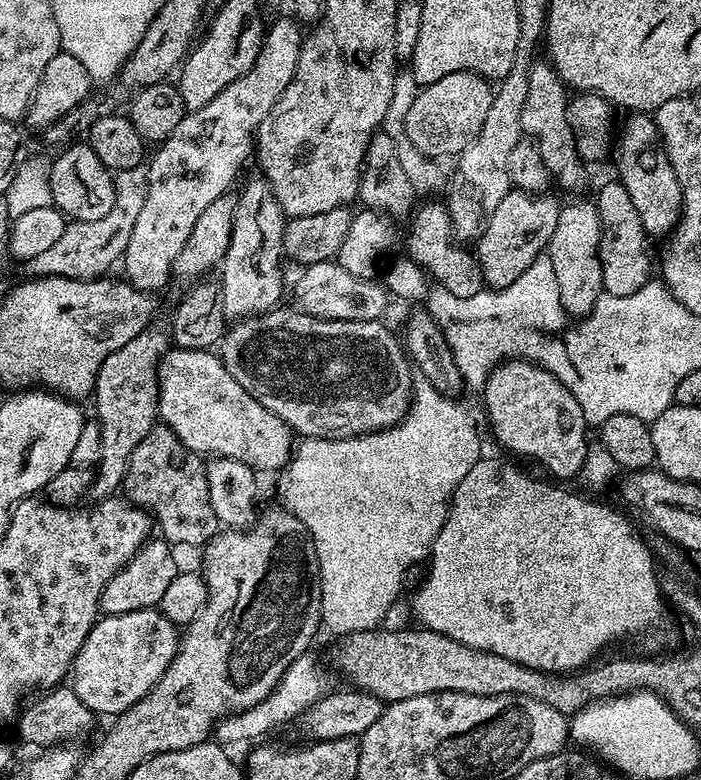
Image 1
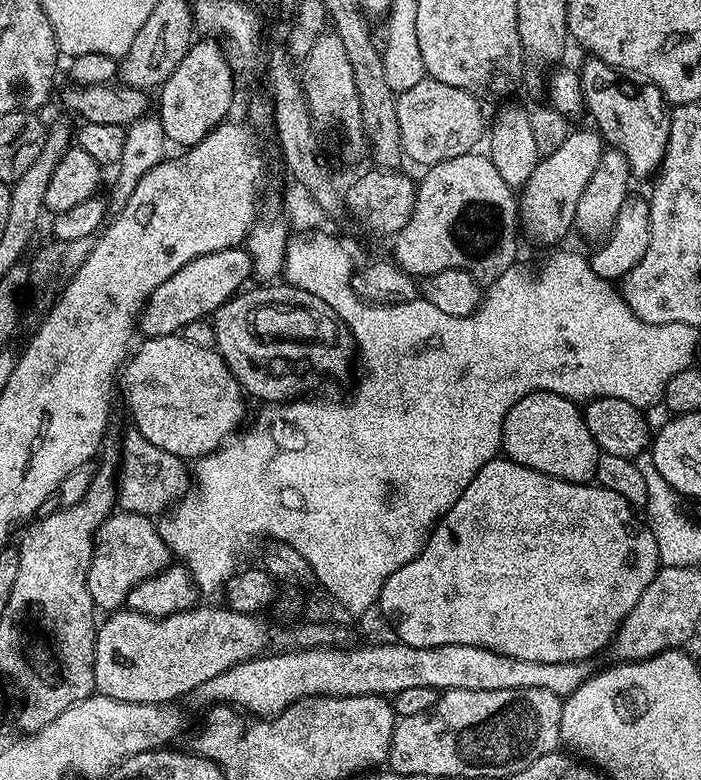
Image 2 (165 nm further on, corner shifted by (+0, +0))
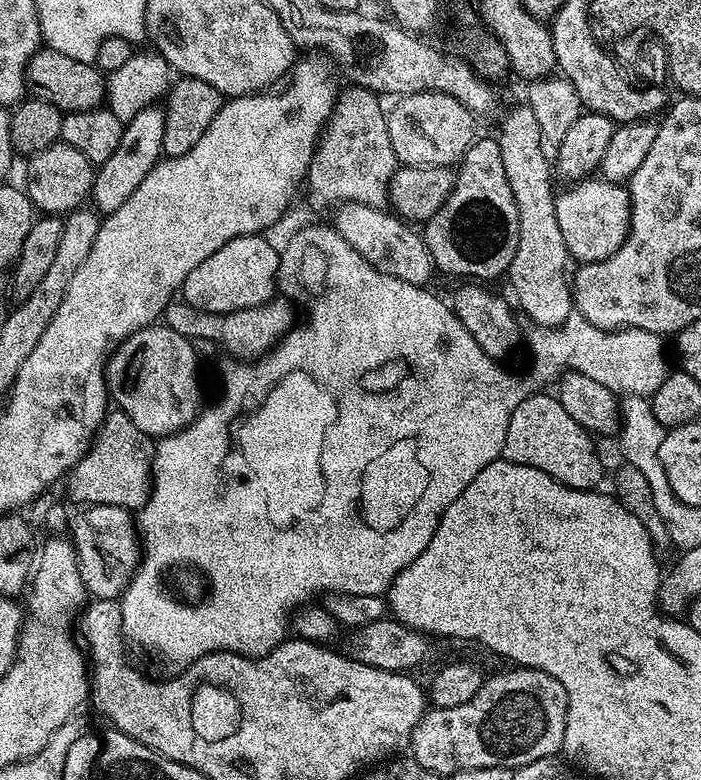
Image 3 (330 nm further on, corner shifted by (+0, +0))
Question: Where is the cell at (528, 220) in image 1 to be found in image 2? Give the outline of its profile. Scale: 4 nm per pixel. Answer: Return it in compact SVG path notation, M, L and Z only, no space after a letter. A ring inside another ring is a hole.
M588 128L569 131L566 142L562 142L554 154L540 156L530 178L519 189L519 223L523 231L524 228L528 231L529 238L540 244L556 244L568 231L573 231L578 198L582 198L582 190L586 190L586 182L590 182L598 166L598 158L602 158L606 147L599 132Z

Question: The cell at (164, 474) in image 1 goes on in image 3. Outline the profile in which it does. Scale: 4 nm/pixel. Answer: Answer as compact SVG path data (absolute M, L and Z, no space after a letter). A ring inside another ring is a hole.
M109 411L86 455L67 473L68 496L77 500L80 506L87 505L94 498L95 503L102 506L139 510L148 501L148 493L152 490L153 455L153 437L138 430L124 412Z

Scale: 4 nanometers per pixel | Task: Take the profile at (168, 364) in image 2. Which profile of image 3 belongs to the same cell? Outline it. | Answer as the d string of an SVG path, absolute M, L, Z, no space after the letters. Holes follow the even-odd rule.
M157 322L128 336L109 355L106 383L115 407L128 415L138 430L159 438L185 428L201 411L199 366L192 341Z

